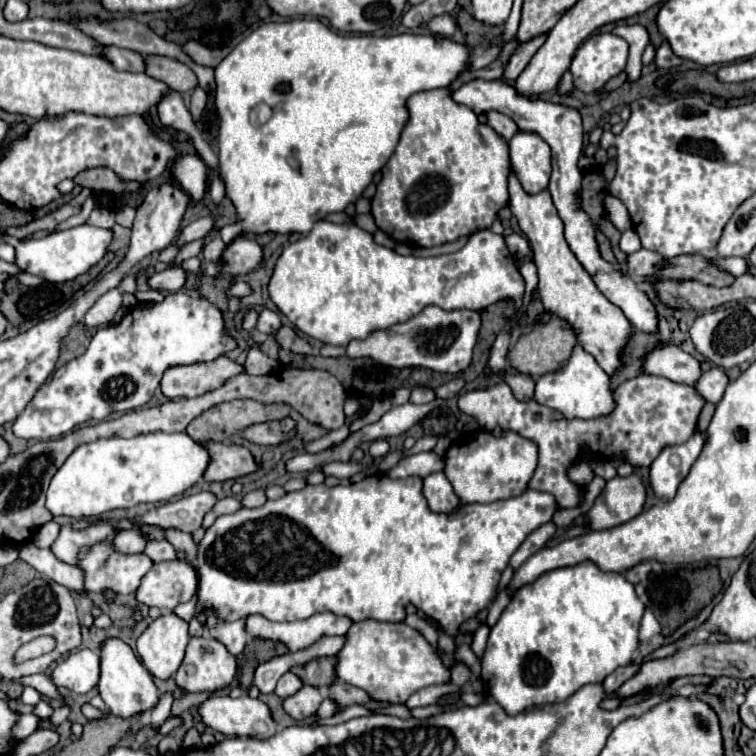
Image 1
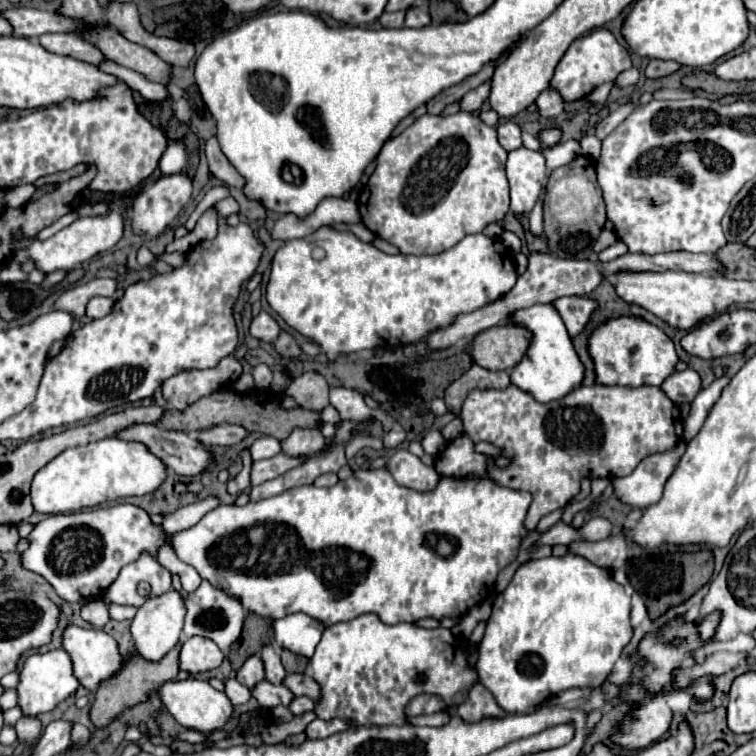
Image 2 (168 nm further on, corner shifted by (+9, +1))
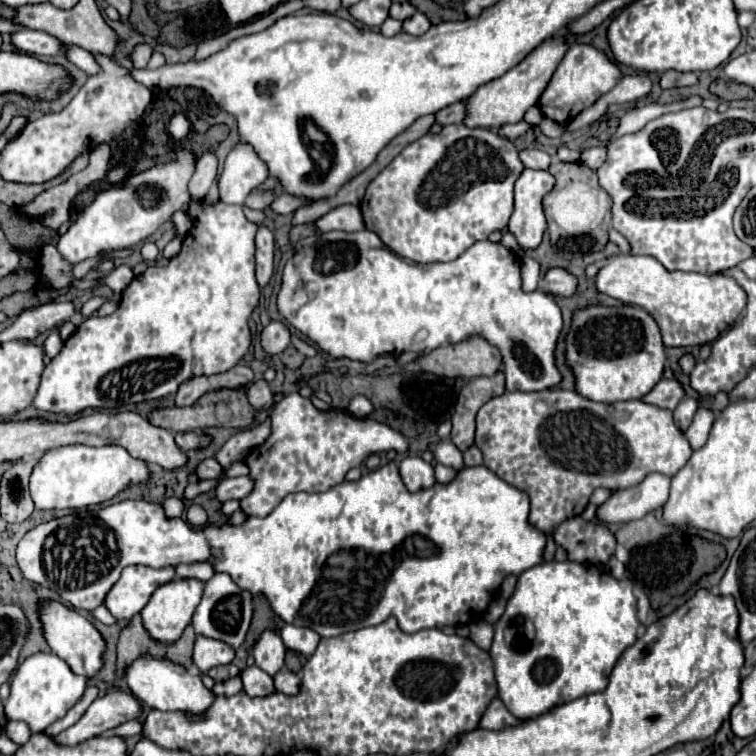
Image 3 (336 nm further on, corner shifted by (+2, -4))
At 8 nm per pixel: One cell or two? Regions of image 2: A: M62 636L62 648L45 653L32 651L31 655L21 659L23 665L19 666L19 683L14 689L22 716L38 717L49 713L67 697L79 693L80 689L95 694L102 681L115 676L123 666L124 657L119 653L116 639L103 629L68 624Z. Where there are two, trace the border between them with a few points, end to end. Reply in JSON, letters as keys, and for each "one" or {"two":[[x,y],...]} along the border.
{"A":{"two":[[61,648],[70,658],[72,672],[81,688]]}}

